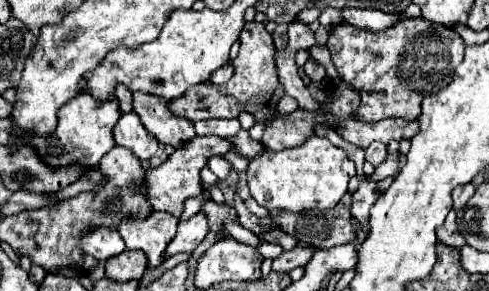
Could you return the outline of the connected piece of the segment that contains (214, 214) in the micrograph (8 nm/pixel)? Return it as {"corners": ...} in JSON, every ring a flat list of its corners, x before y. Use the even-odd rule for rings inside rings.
{"corners":[[208,201,208,203,202,207,202,211,206,213,208,223,210,223,210,229,212,229,216,235,222,235,222,231,224,231,222,221,224,221,226,217,228,217,228,219,238,219,234,207,228,207,228,205,216,205,214,201]]}

